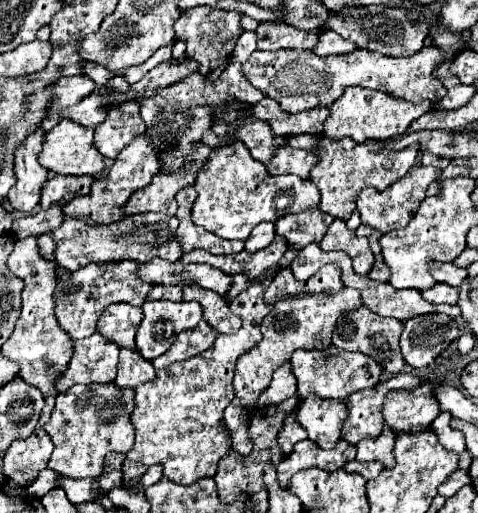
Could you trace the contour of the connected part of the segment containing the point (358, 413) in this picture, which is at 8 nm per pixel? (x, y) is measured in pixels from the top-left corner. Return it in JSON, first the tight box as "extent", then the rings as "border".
{"extent":[341,374,421,444],"border":[[[397,374],[395,378],[389,378],[387,382],[379,382],[377,388],[371,390],[361,390],[351,394],[345,404],[347,404],[347,420],[343,422],[341,438],[351,444],[359,442],[359,438],[373,438],[379,434],[383,428],[383,416],[381,416],[381,406],[383,406],[383,396],[389,390],[399,390],[399,388],[411,388],[413,384],[419,384],[421,378],[411,376],[411,374]]]}

